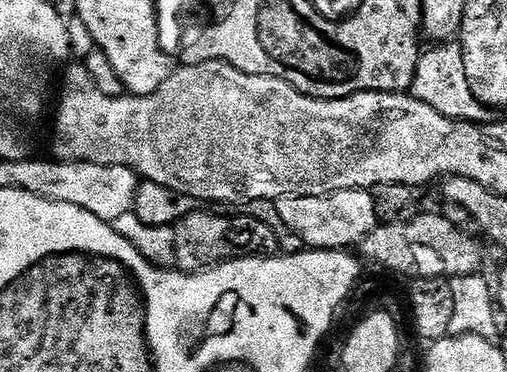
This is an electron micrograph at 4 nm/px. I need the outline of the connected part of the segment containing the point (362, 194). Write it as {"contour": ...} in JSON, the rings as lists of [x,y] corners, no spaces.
{"contour":[[[348,188],[327,196],[280,196],[275,203],[285,227],[300,238],[302,245],[313,250],[349,250],[360,246],[379,223],[372,194],[363,188]]]}

